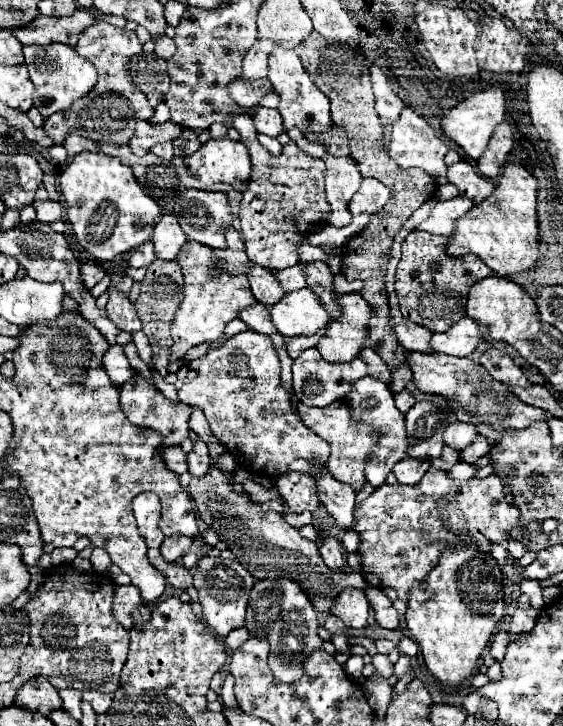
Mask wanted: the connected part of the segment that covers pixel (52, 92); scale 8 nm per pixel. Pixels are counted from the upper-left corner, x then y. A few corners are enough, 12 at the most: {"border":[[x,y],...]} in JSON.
{"border":[[66,44],[24,46],[44,118],[96,86],[96,68]]}

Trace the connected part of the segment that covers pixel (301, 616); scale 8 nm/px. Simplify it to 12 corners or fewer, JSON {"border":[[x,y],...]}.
{"border":[[292,580],[250,592],[246,628],[270,644],[278,682],[304,676],[322,650],[318,618]]}

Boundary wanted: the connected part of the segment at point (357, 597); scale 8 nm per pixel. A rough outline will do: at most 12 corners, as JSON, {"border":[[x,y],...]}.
{"border":[[348,588],[332,606],[348,628],[368,626],[368,600]]}

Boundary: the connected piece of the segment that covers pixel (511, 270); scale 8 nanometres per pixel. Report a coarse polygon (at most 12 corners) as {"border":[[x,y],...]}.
{"border":[[506,164],[446,252],[496,274],[536,268],[538,180]]}

